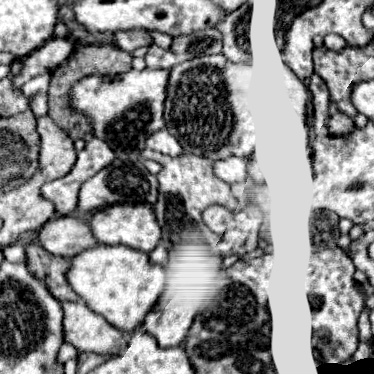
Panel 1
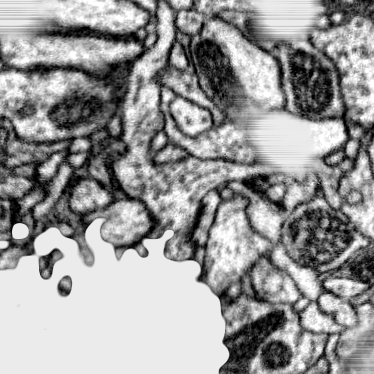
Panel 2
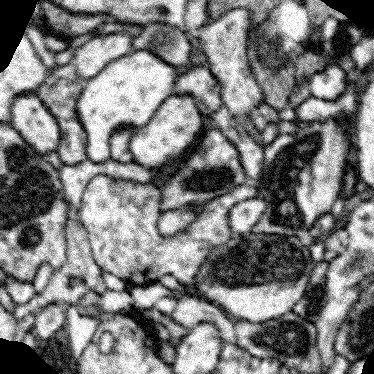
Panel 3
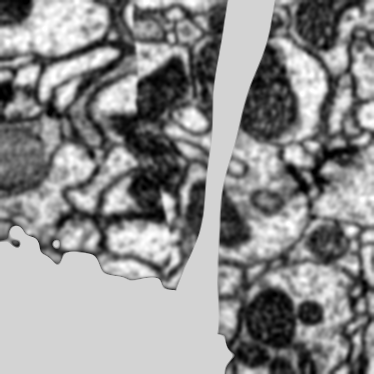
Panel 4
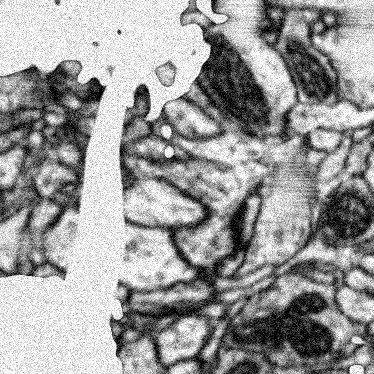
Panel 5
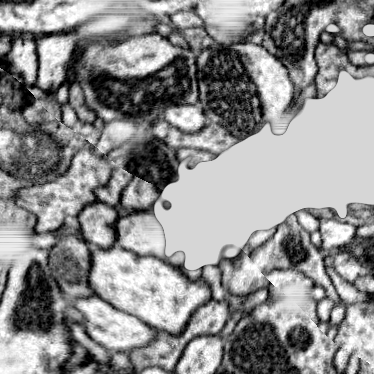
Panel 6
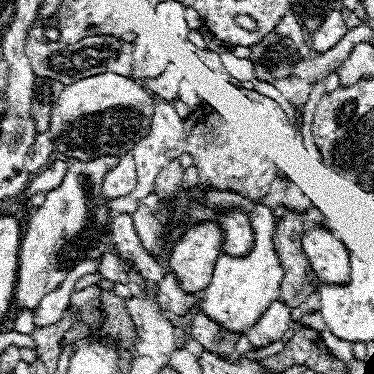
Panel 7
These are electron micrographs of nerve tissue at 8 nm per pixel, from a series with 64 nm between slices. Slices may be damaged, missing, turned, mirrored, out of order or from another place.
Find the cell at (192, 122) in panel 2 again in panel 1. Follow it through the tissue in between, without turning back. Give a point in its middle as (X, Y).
(161, 142)

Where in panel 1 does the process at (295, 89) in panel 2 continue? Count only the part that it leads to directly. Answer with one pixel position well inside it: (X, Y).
(301, 5)

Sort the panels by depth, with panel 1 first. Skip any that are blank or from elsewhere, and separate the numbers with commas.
1, 4, 6, 3, 7, 5, 2

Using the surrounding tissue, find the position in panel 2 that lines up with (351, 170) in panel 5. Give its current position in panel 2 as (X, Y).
(322, 200)

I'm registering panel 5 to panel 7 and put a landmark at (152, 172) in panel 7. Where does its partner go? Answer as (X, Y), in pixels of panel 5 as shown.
(219, 157)

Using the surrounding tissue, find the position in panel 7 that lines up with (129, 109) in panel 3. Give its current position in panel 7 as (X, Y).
(236, 265)

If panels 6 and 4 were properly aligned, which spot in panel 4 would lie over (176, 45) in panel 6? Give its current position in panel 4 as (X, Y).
(169, 41)

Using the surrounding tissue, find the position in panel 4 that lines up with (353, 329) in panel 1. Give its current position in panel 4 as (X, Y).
(345, 343)

